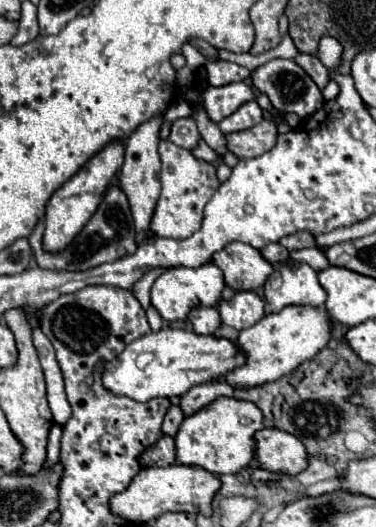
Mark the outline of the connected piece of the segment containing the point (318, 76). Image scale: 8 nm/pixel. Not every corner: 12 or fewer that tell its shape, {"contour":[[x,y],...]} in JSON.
{"contour":[[297,53],[295,63],[319,85],[327,85],[329,71],[317,57]]}

